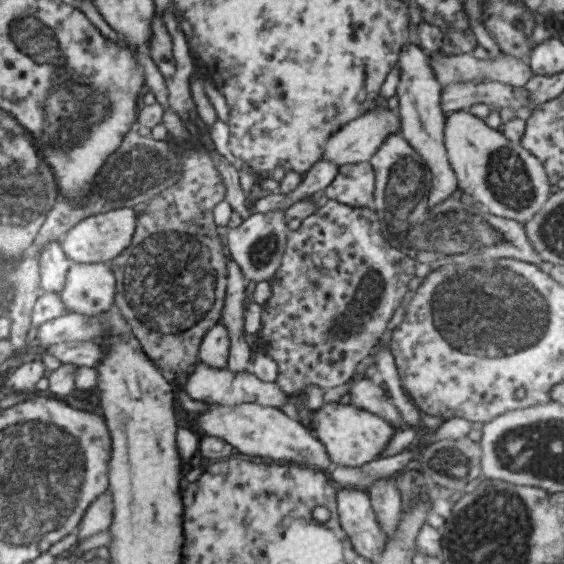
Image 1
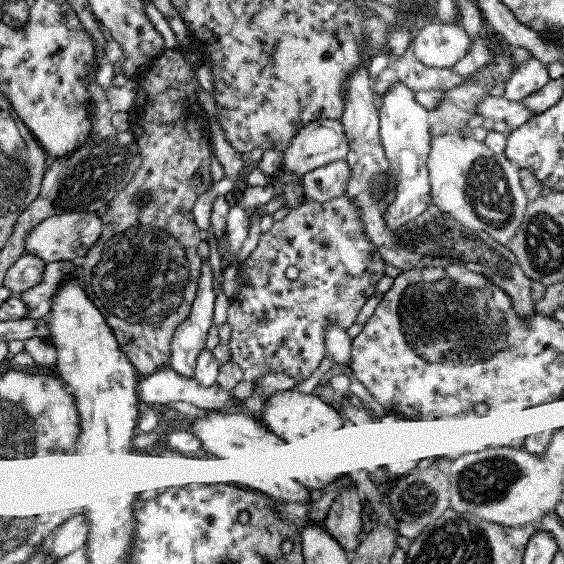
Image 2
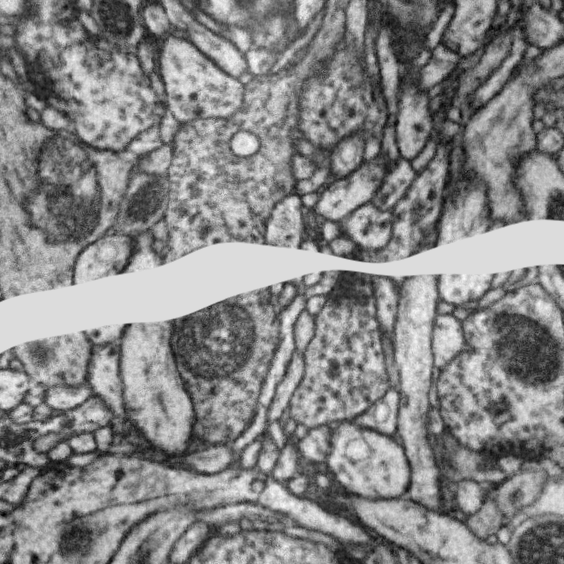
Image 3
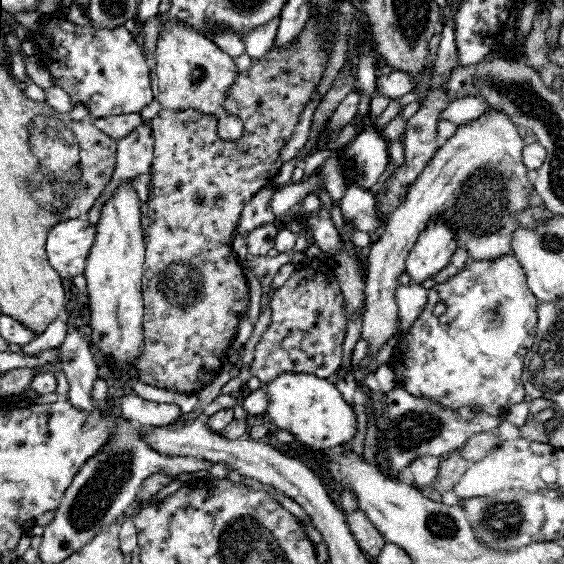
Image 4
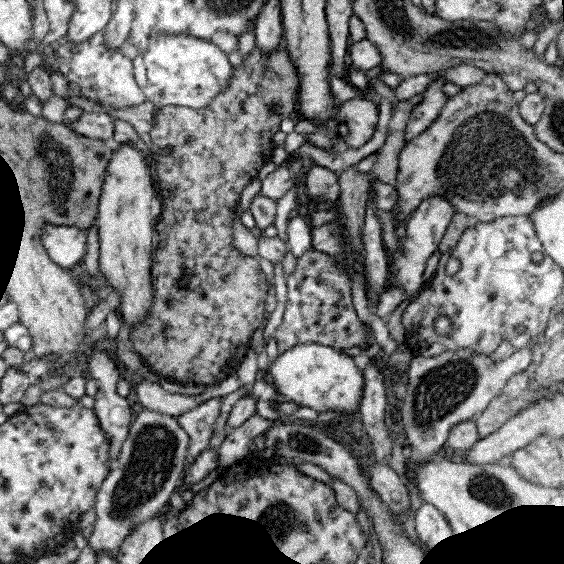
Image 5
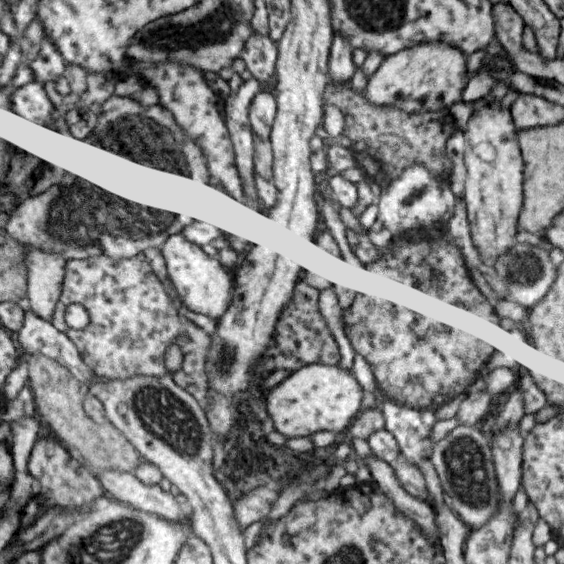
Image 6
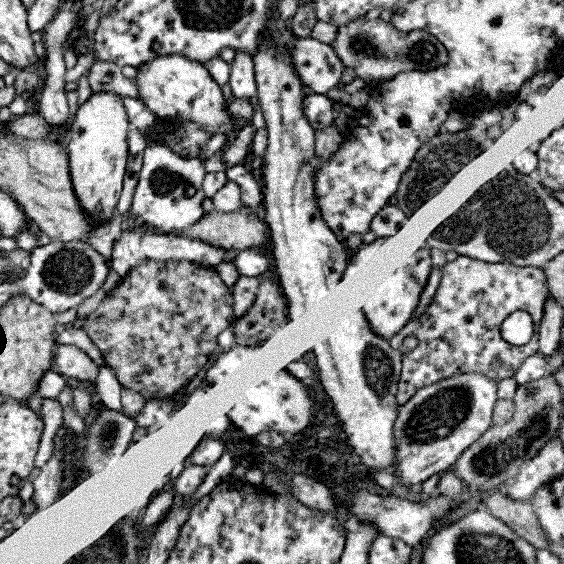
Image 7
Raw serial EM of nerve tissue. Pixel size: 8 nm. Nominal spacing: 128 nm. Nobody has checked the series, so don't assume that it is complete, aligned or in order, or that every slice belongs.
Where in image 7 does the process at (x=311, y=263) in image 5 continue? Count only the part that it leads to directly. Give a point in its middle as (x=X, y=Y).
(x=268, y=320)

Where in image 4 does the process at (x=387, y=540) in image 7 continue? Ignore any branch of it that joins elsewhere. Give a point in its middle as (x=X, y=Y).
(x=393, y=562)

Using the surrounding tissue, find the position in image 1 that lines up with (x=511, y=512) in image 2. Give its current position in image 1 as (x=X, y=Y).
(x=548, y=473)

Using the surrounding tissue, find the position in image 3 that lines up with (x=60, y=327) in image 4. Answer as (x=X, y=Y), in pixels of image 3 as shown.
(x=99, y=392)

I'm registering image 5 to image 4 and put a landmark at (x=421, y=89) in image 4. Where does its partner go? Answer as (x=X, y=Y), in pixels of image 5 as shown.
(x=407, y=52)

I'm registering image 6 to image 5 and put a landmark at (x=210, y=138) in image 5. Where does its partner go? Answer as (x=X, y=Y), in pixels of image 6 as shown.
(x=403, y=139)

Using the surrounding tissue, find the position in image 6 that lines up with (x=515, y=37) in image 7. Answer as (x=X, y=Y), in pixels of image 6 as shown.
(x=77, y=26)

